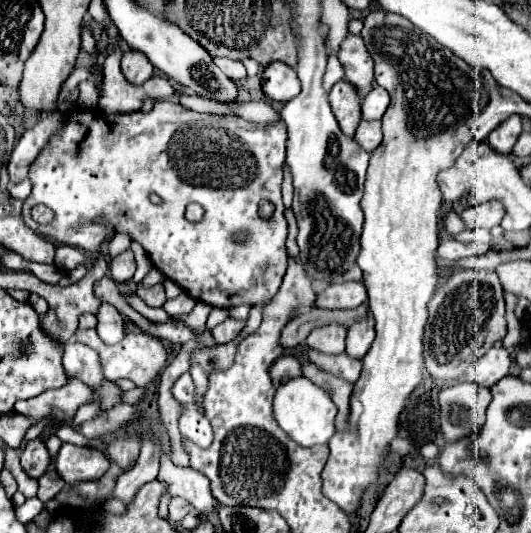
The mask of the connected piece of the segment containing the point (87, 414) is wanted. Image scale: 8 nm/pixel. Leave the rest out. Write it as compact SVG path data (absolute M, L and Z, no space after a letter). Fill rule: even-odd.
M94 400L89 404L82 405L78 408L74 419L72 420L74 430L77 430L78 425L84 423L84 421L88 421L93 419L99 411L99 401Z

